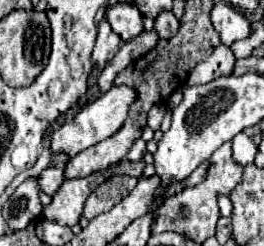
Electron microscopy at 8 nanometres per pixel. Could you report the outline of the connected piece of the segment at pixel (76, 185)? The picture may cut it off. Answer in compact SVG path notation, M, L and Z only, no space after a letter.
M97 172L87 178L75 178L75 180L65 180L63 186L55 192L53 202L43 208L43 216L47 220L65 224L65 226L75 226L83 214L85 200L89 194L105 182L105 174Z

